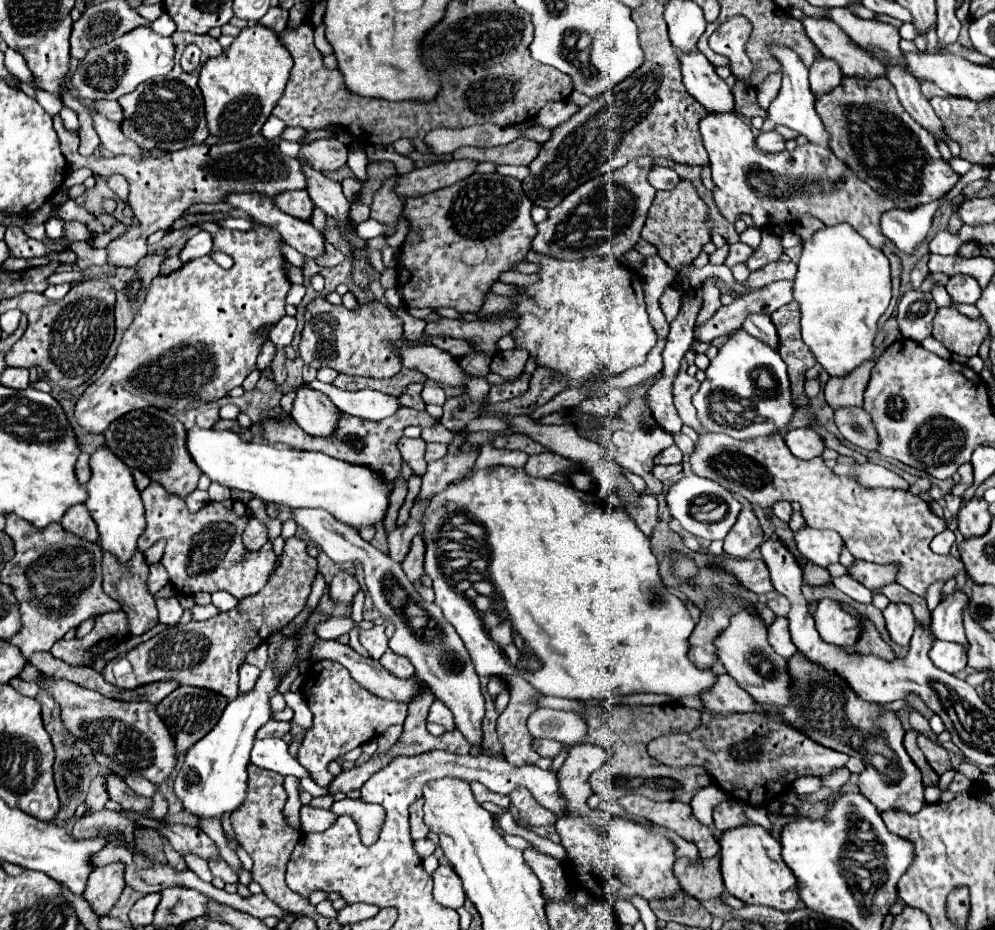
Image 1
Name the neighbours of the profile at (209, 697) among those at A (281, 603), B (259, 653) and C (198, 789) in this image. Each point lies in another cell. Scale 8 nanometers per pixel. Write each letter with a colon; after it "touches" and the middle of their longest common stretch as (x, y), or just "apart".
A: touches (207, 689)
B: apart
C: touches (211, 728)

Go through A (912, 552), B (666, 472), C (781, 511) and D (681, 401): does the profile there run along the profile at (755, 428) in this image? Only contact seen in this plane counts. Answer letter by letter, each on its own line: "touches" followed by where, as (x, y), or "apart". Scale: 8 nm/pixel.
A: touches (743, 439)
B: apart
C: apart
D: touches (695, 409)

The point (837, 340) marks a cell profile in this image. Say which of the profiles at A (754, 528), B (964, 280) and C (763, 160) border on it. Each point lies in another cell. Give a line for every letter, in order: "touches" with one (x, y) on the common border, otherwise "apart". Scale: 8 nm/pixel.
A: apart
B: apart
C: touches (857, 233)

